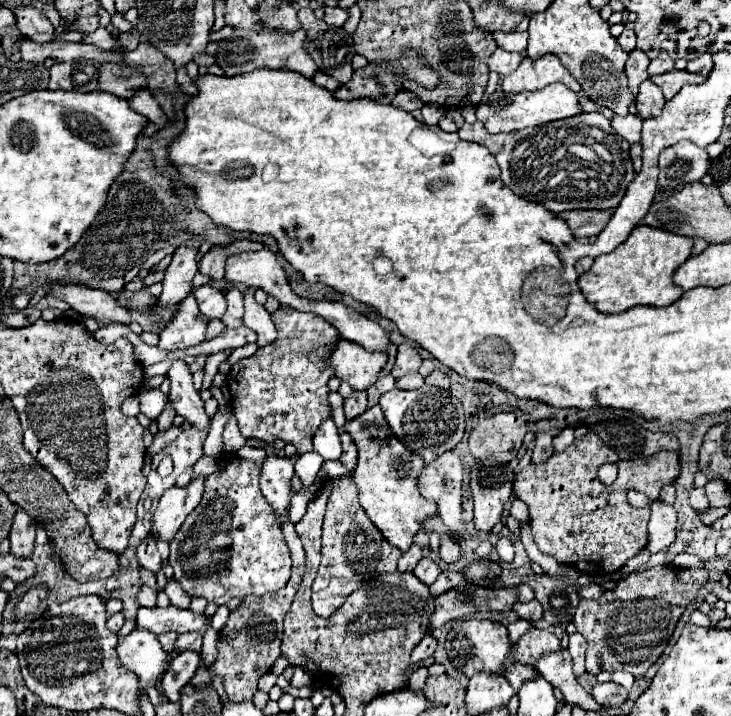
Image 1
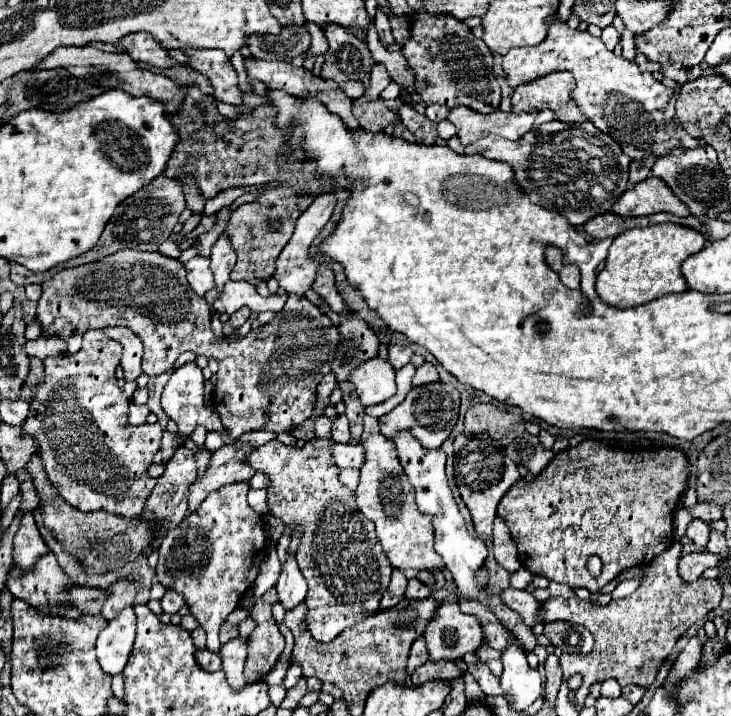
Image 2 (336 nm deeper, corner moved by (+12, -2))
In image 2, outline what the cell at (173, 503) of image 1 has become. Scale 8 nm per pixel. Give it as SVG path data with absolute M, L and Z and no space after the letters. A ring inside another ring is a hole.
M222 446L220 450L212 452L206 474L198 476L190 484L190 496L188 496L190 512L198 510L202 500L208 496L208 492L218 490L232 482L248 482L252 478L254 470L244 466L244 462L240 462L240 454L244 454L244 450L250 450L250 448L236 450L234 446Z

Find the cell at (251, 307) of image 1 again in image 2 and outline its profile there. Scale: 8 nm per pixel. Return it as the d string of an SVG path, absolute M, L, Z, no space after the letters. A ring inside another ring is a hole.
M228 280L222 294L216 298L214 302L214 310L216 312L226 312L226 314L234 314L238 312L242 306L248 306L252 312L264 312L264 310L272 310L272 312L280 312L284 302L288 299L288 294L282 296L260 296L256 292L256 288L250 282L234 282Z

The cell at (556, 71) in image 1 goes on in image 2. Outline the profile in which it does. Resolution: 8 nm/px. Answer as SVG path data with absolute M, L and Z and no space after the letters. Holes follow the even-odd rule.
M550 72L546 76L540 76L532 82L524 82L514 88L512 94L512 112L524 112L524 110L544 110L550 108L556 112L556 120L562 122L584 122L586 118L578 112L578 106L570 100L570 90L574 86L574 78L568 72Z

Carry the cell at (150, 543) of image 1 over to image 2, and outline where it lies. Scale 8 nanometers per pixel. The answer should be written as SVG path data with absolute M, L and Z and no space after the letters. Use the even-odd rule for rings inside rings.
M166 590L166 594L162 596L162 600L160 600L160 606L162 606L162 610L166 612L166 614L176 614L182 606L184 606L184 598L180 598L180 594L176 594L174 590Z

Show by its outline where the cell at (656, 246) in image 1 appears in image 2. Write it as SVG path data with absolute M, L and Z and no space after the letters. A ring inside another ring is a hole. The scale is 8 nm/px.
M656 224L648 228L624 230L608 250L606 264L596 278L600 300L614 308L634 308L652 302L664 294L684 292L688 286L682 278L680 264L706 246L702 232L682 224Z

